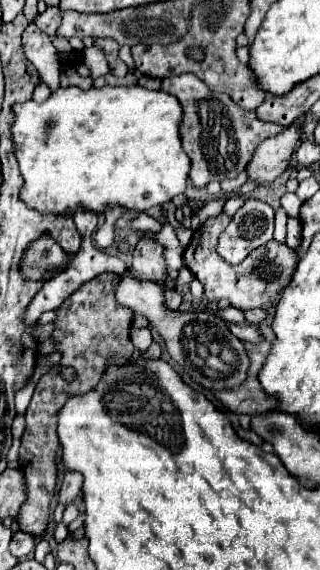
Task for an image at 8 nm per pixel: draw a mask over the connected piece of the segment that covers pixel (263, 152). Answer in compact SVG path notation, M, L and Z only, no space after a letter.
M303 117L293 125L289 125L283 133L269 137L257 147L251 163L247 165L249 179L261 181L261 185L265 187L273 183L287 169L291 155L295 153L297 143L301 139L301 123L303 123Z

